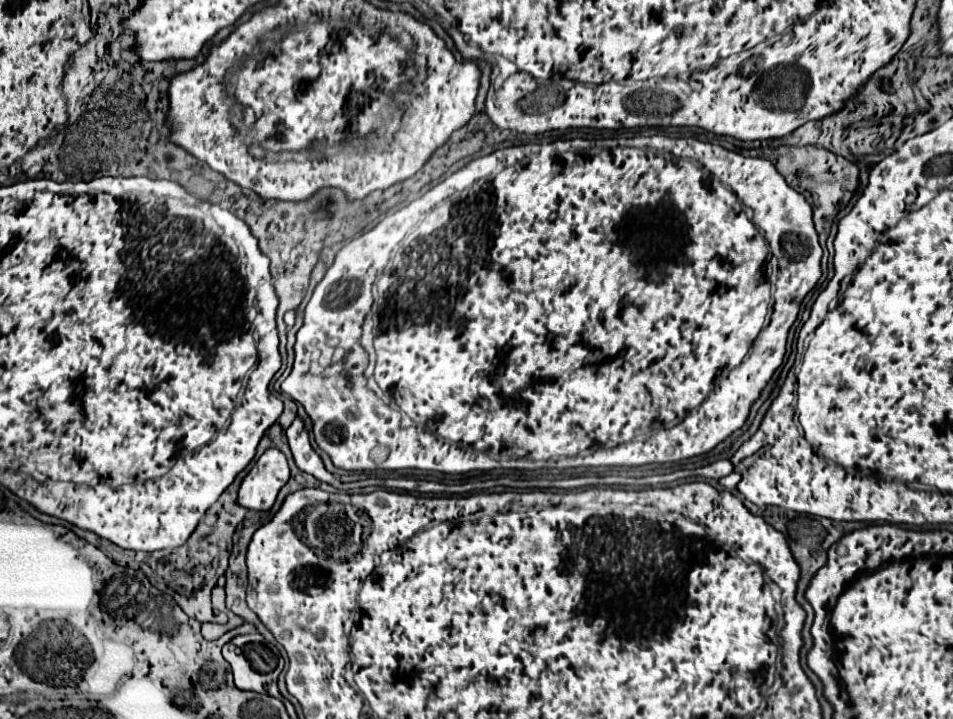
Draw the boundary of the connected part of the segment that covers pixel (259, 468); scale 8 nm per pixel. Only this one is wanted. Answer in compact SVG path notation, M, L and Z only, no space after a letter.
M267 449L243 479L237 501L251 511L267 511L287 481L289 467L285 455L279 449Z

